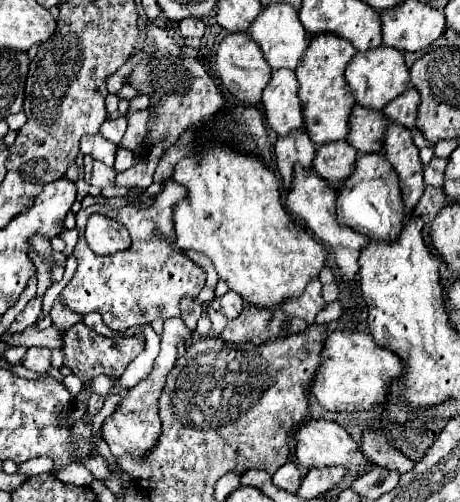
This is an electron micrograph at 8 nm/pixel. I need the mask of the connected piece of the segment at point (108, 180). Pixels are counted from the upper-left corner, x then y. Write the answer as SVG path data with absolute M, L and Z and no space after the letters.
M94 162L94 170L92 170L90 184L92 184L92 186L98 186L98 188L114 186L116 174L118 174L118 172L116 172L114 168L108 168L108 166L102 164L102 162Z

